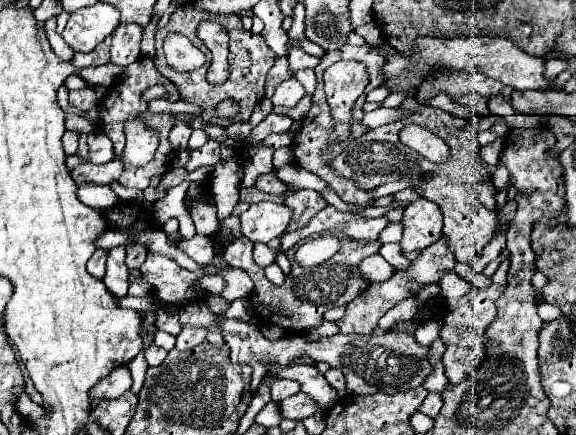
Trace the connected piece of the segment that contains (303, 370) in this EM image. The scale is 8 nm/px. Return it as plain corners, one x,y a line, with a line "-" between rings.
269,365
268,373
277,373
281,379
293,379
301,385
301,391
313,397
321,409
329,409
337,403
337,389
333,389
325,377
315,369
315,365
291,365
291,367
279,367

